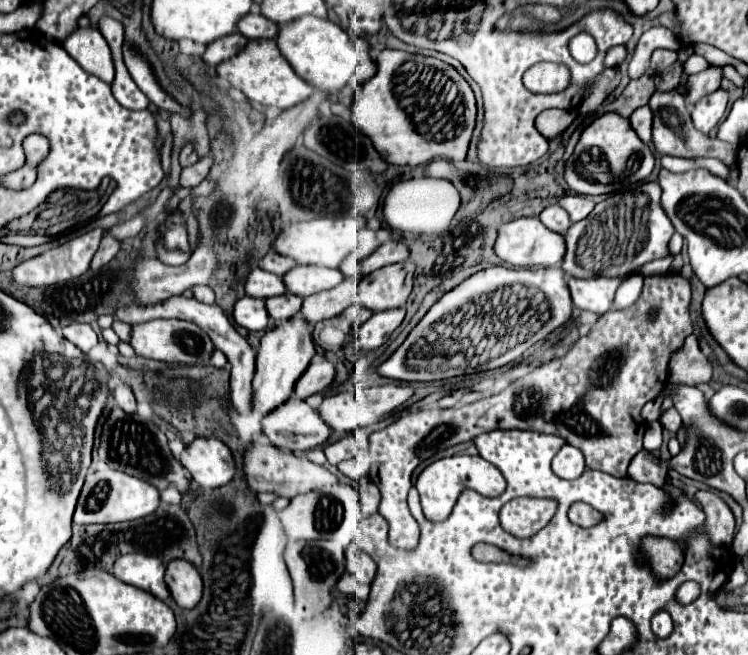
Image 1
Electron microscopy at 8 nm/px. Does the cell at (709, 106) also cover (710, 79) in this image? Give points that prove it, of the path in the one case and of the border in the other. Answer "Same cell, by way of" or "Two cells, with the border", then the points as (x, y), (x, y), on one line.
Two cells, with the border (691, 106), (702, 100), (702, 97), (710, 96), (714, 91), (721, 88)

